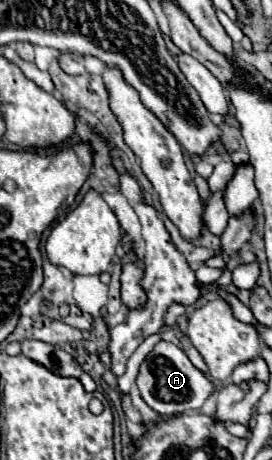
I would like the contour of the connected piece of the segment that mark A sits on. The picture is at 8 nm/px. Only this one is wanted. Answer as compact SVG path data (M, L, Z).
M165 340L155 344L155 348L149 352L145 362L141 364L139 376L137 376L137 386L141 390L141 398L161 416L199 408L205 402L205 398L211 394L211 390L217 388L215 382L211 382L203 372L199 372L189 362L189 358L185 356L185 352L181 348L177 348L175 344L165 342Z

